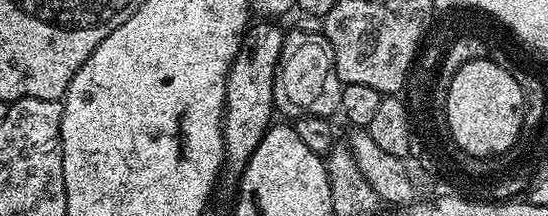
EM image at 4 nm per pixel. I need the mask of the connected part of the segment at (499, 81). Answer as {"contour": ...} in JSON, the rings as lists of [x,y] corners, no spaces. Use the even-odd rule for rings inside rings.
{"contour":[[[485,57],[473,59],[465,63],[455,75],[448,88],[447,110],[451,112],[451,130],[458,135],[466,150],[473,154],[494,153],[511,144],[511,136],[519,129],[519,89],[515,89],[515,81],[507,77],[505,69],[495,69],[495,61],[487,61]]]}

